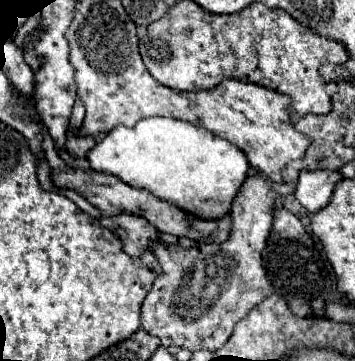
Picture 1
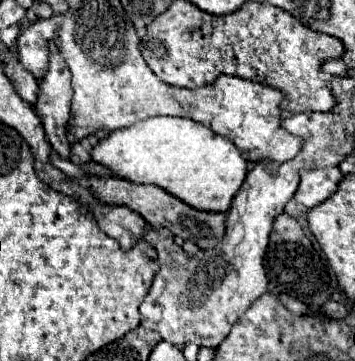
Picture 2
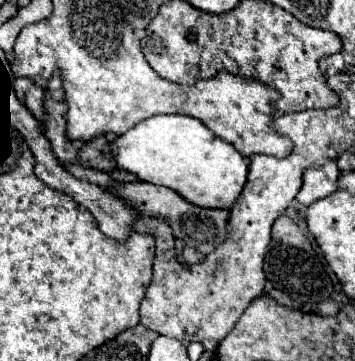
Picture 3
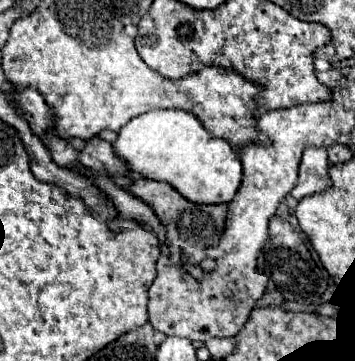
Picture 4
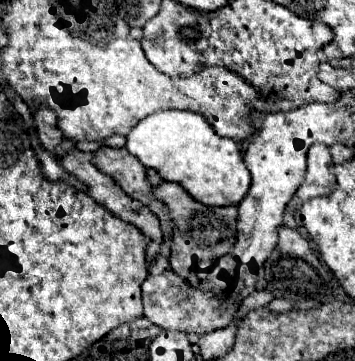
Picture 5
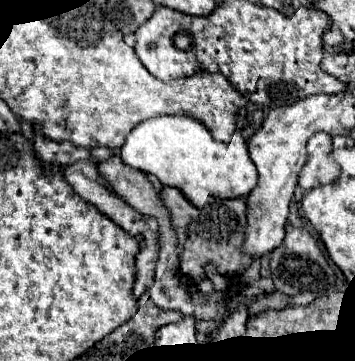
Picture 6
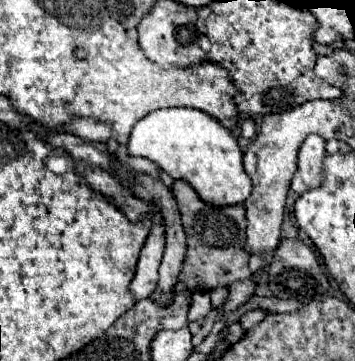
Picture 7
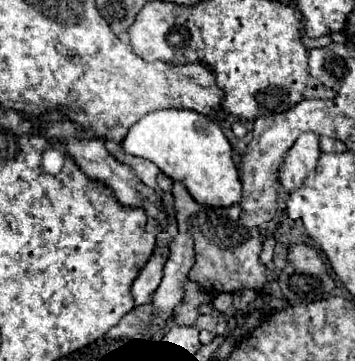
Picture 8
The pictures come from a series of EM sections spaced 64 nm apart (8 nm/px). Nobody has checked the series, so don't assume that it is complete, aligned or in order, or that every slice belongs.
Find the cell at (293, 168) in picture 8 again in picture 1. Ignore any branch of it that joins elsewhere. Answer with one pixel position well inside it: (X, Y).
(315, 188)

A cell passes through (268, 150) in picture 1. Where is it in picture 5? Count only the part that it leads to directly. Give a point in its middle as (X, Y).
(69, 47)

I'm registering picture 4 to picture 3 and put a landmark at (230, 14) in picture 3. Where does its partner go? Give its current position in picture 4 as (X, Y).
(223, 11)

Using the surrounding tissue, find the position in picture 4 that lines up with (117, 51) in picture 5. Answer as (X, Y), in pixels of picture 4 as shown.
(110, 48)

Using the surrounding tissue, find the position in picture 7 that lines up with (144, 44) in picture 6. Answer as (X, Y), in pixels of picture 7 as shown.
(149, 37)

